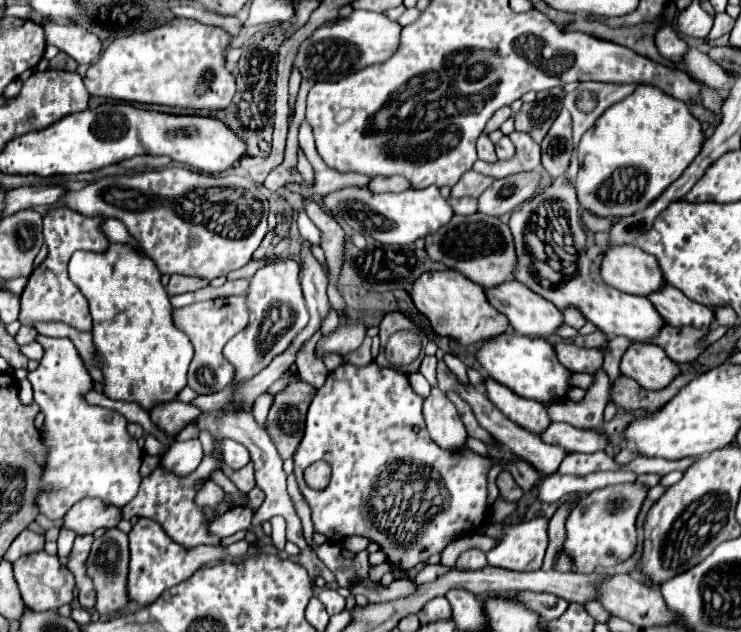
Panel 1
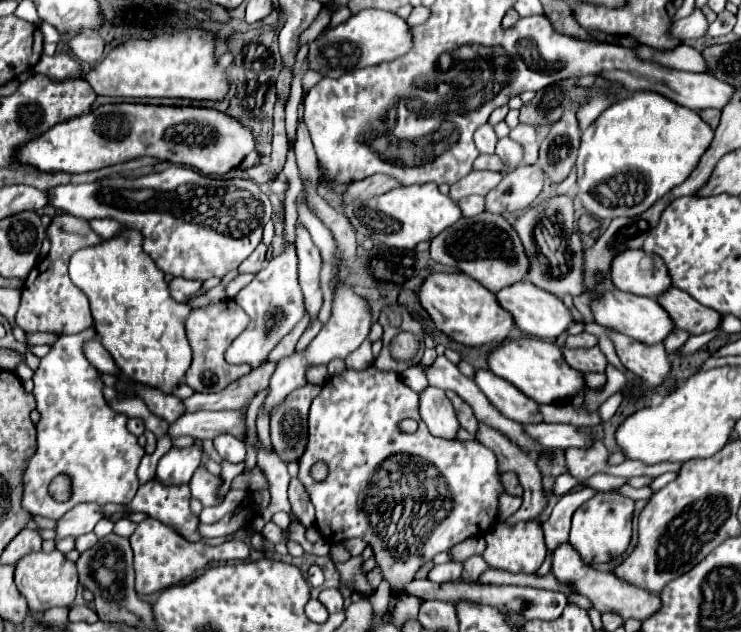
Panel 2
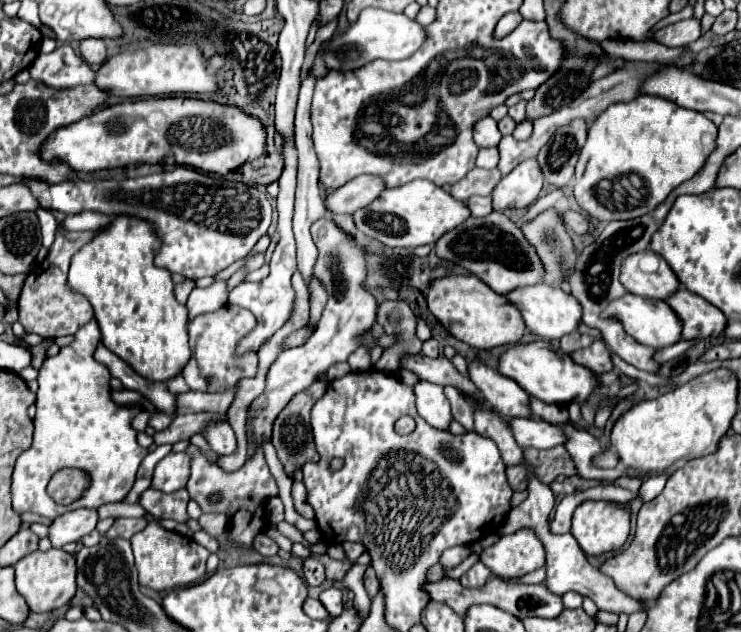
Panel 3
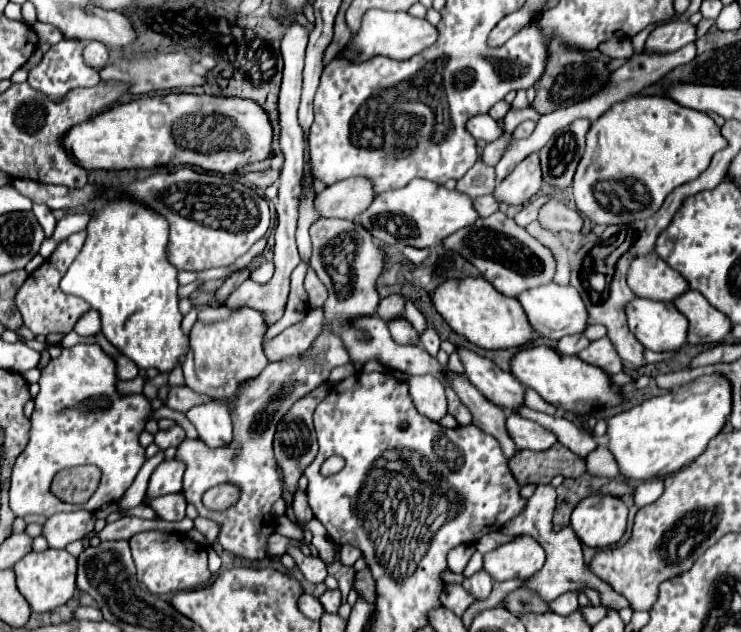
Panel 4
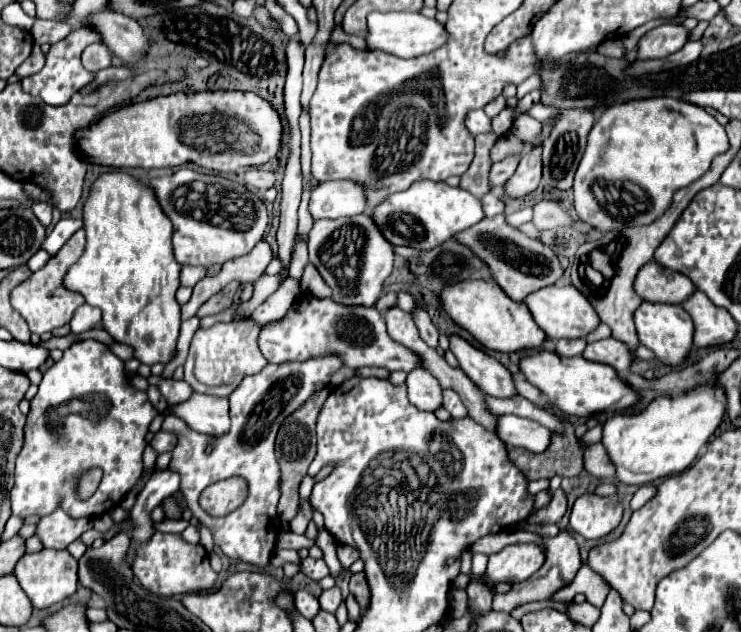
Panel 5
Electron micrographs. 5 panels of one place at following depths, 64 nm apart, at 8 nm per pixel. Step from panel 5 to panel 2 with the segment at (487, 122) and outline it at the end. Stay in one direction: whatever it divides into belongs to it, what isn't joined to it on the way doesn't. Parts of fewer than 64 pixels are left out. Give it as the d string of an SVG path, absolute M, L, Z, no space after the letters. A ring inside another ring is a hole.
M484 124L482 128L476 130L474 134L474 142L476 142L476 148L480 150L480 154L494 154L494 146L496 146L496 134L494 134L494 128L490 124Z

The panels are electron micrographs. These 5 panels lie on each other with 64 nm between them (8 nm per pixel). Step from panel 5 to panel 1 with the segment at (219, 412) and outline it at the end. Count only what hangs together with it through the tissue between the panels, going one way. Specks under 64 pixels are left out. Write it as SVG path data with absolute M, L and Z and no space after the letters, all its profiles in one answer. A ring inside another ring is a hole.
M224 438L222 440L222 450L224 450L224 464L234 468L234 470L240 470L242 466L246 466L250 462L248 450L242 444L234 442L234 440Z

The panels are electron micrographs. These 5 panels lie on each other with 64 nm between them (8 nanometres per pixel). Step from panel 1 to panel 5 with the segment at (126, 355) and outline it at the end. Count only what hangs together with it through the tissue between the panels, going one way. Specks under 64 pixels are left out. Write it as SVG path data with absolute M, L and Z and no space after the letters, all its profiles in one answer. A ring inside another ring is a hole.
M122 172L102 174L84 206L84 230L86 250L76 264L70 266L64 276L64 288L84 296L86 304L102 310L102 328L114 338L114 342L134 348L134 358L146 366L168 364L176 354L176 342L180 336L180 304L176 302L176 290L180 286L180 264L172 258L172 222L156 206L156 194L150 194L148 186Z

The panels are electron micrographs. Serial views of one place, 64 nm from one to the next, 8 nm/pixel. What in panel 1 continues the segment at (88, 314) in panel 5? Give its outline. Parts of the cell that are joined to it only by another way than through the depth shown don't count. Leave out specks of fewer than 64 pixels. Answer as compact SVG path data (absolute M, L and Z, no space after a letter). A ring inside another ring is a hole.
M38 334L36 342L44 348L44 358L28 380L34 388L34 402L46 416L44 444L50 448L42 484L50 484L50 492L38 496L38 508L48 518L62 518L78 500L86 496L104 498L116 506L132 500L140 486L142 450L126 432L126 418L106 408L84 402L84 392L92 388L92 378L86 372L76 348L66 338L48 338Z

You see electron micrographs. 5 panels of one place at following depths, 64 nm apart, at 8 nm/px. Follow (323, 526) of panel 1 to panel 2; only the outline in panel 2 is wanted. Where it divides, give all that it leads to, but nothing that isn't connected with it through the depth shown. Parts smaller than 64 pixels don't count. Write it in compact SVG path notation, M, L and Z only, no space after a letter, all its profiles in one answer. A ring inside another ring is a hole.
M370 366L366 370L346 368L344 372L328 378L328 382L322 386L322 392L314 398L314 402L310 406L308 442L306 442L304 454L298 460L298 468L300 468L298 470L298 478L304 484L306 492L310 496L310 502L316 508L316 528L326 538L326 542L340 544L346 538L362 538L362 540L366 540L372 546L372 550L374 550L378 568L382 568L382 574L390 582L392 588L404 586L410 580L414 580L416 570L424 562L430 562L438 552L446 552L454 544L458 544L458 542L462 542L462 540L466 540L470 536L482 536L482 534L486 534L496 524L496 518L498 518L498 496L504 492L502 486L500 486L500 474L496 470L496 456L488 448L480 446L480 442L476 442L476 440L474 442L460 442L460 440L456 440L456 442L442 442L438 438L432 438L432 434L428 434L428 428L424 426L424 422L420 420L420 414L418 414L418 394L414 390L410 390L406 384L402 384L400 374L396 374L396 372L384 372L384 370L378 370L376 366ZM404 418L412 418L412 420L418 422L418 430L414 434L400 432L398 424ZM318 460L326 462L328 470L330 470L330 474L328 474L328 478L324 482L314 482L310 478L310 468Z

